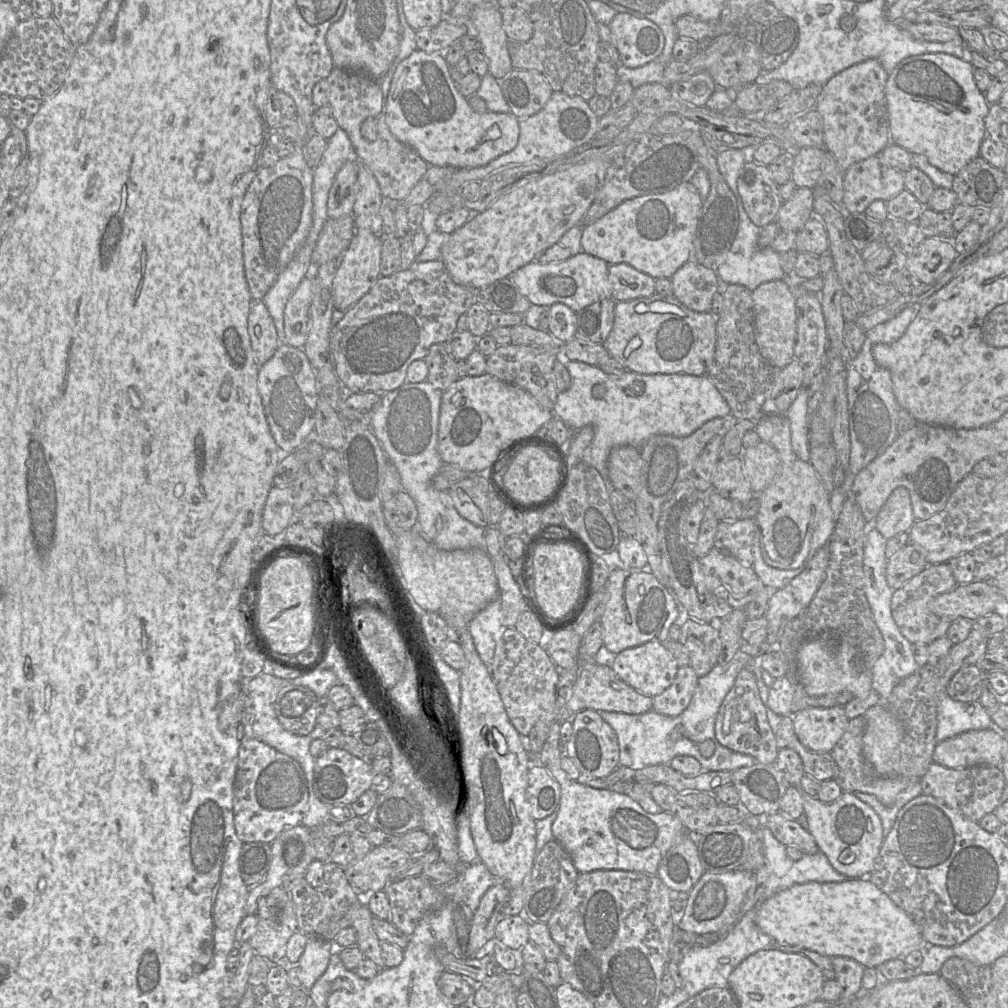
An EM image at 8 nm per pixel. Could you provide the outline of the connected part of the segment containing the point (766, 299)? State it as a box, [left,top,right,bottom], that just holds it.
[752,280,797,370]

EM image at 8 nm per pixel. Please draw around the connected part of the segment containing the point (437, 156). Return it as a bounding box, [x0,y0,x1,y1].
[384,49,520,168]

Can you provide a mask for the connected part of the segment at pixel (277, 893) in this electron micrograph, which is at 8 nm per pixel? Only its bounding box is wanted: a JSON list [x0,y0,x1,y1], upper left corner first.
[248,887,297,963]

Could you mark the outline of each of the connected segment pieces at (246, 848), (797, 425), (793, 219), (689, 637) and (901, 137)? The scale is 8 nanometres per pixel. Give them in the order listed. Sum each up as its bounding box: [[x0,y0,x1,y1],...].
[[239,843,272,887],[787,388,810,462],[774,187,814,231],[675,615,721,677],[886,52,990,175]]

